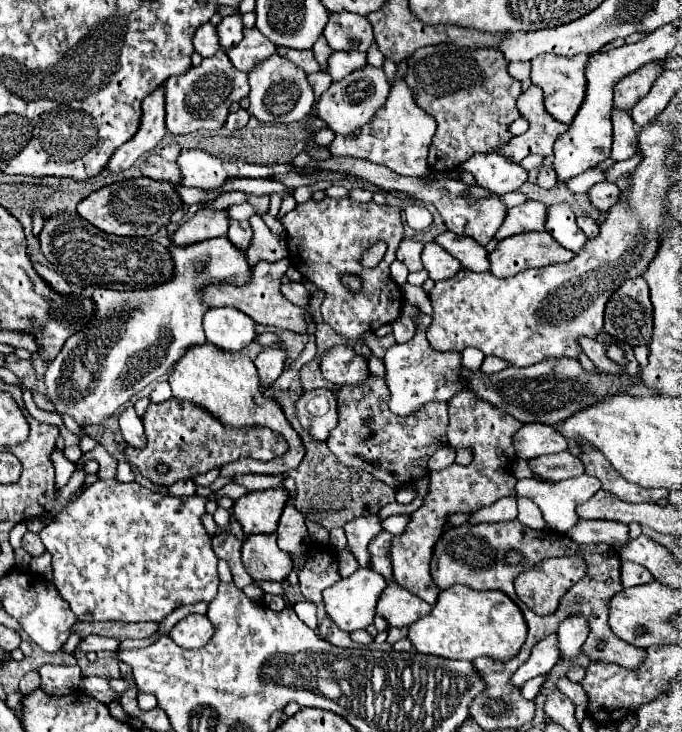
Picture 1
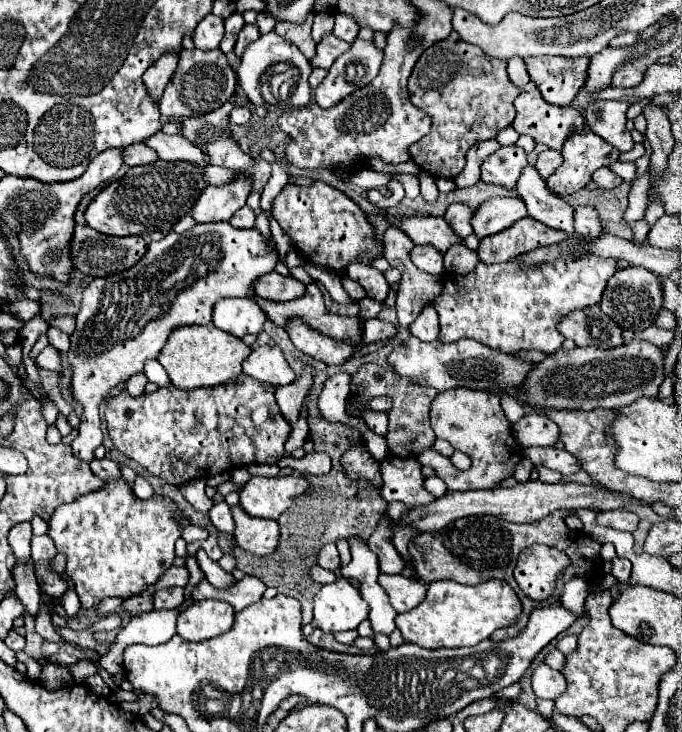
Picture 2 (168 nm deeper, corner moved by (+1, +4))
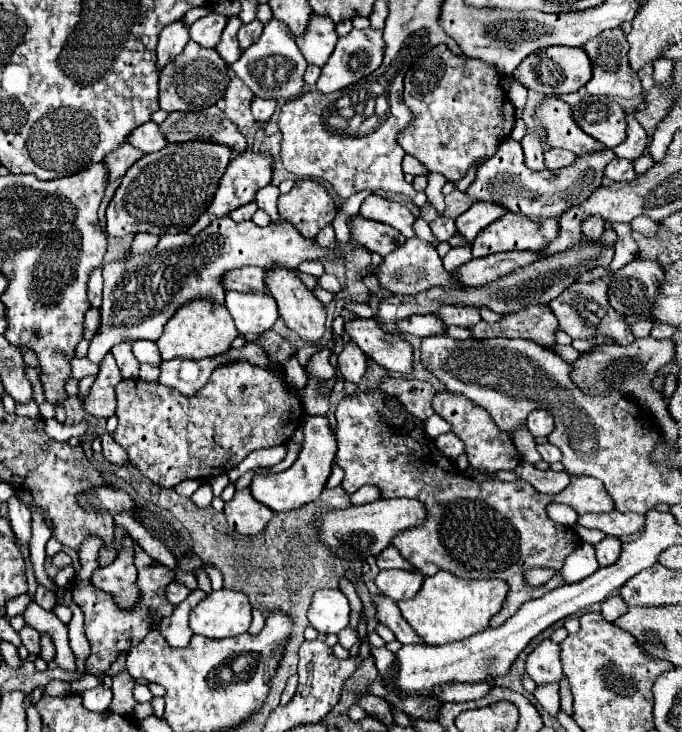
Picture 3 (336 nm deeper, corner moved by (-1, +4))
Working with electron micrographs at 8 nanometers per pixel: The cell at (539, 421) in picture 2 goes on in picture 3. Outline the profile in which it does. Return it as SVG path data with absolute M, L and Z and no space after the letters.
M535 409L527 417L527 429L533 437L547 437L553 431L553 417L543 409Z

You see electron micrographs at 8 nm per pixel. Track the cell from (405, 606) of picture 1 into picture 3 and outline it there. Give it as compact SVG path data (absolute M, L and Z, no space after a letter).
M387 569L375 577L375 585L385 597L399 601L399 599L411 599L413 595L417 595L419 587L423 585L423 579L425 577L419 571L409 573L399 569Z

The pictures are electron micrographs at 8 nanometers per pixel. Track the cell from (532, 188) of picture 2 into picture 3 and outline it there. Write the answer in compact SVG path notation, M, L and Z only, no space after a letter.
M527 129L525 137L521 139L521 145L523 145L523 151L525 151L525 165L531 171L545 169L545 163L543 163L543 141L541 141L539 131Z

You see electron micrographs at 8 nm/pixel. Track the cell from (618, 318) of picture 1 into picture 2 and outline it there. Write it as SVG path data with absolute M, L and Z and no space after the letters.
M643 267L619 269L607 283L601 299L601 311L609 315L625 333L637 333L651 327L663 303L663 293L657 283L657 275Z

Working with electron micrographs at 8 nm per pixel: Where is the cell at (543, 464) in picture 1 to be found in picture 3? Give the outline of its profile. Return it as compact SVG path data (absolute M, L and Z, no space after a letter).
M543 443L543 445L537 445L537 449L539 449L539 453L543 455L543 461L547 461L547 463L557 463L557 461L561 461L561 451L559 451L555 445Z

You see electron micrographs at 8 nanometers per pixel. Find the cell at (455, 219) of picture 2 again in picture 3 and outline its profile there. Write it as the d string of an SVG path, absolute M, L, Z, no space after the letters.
M437 217L435 221L429 223L429 227L431 227L437 241L449 241L457 233L455 221L449 219L449 217Z

